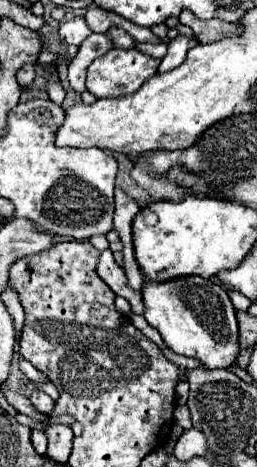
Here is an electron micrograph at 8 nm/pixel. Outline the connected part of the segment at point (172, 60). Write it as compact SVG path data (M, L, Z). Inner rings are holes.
M179 34L175 40L171 40L171 42L169 42L167 56L161 60L159 72L163 74L163 72L169 72L169 70L173 70L175 66L179 66L179 64L185 60L189 48L193 48L195 44L197 44L195 38L187 38L187 36L181 36L181 34Z

